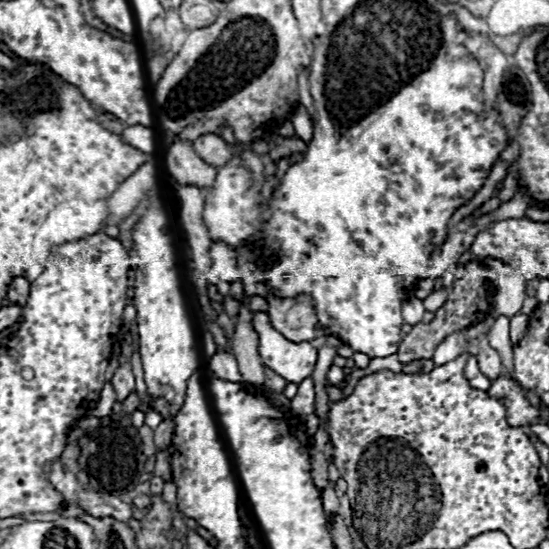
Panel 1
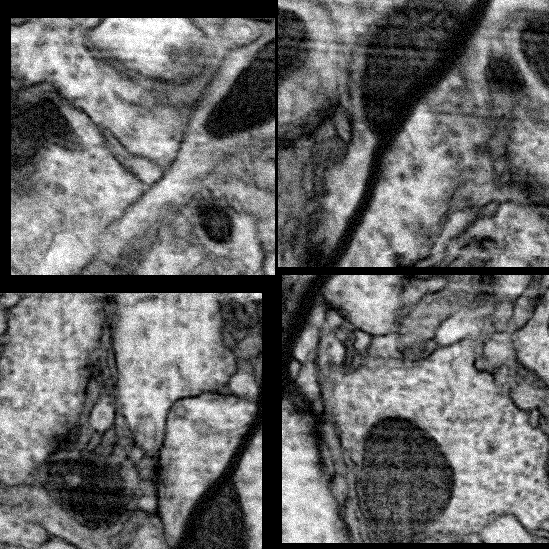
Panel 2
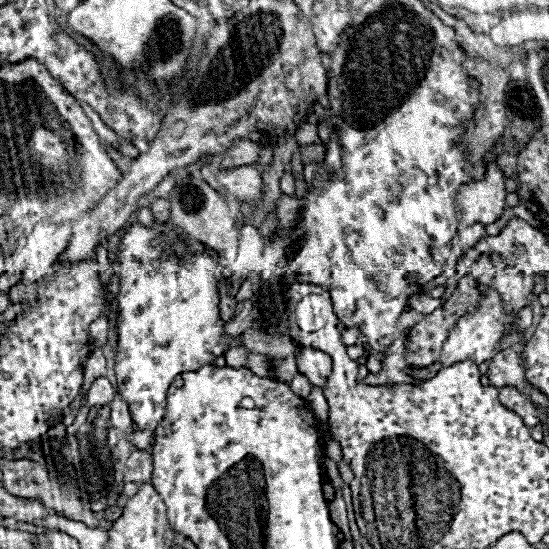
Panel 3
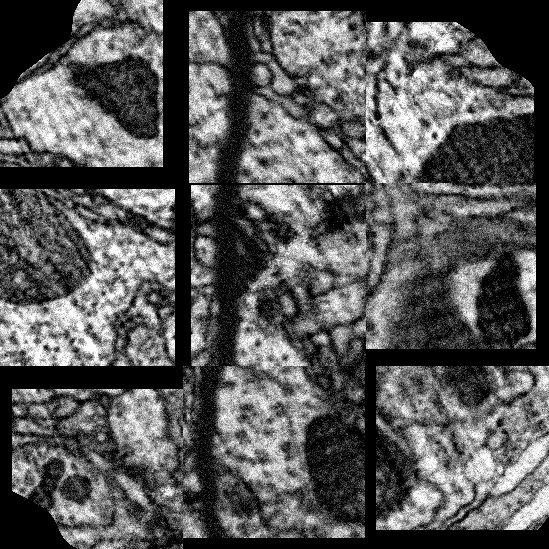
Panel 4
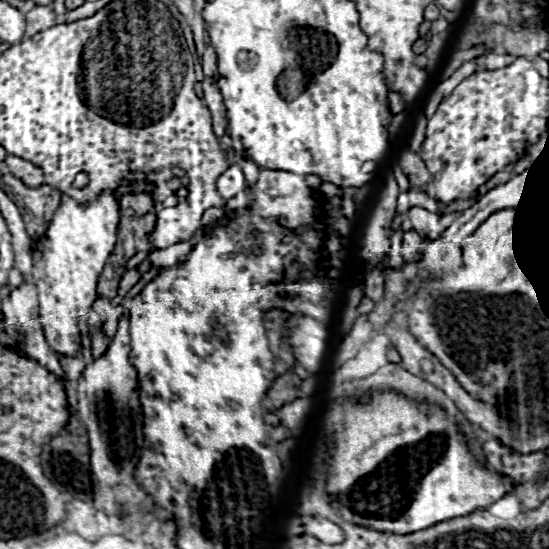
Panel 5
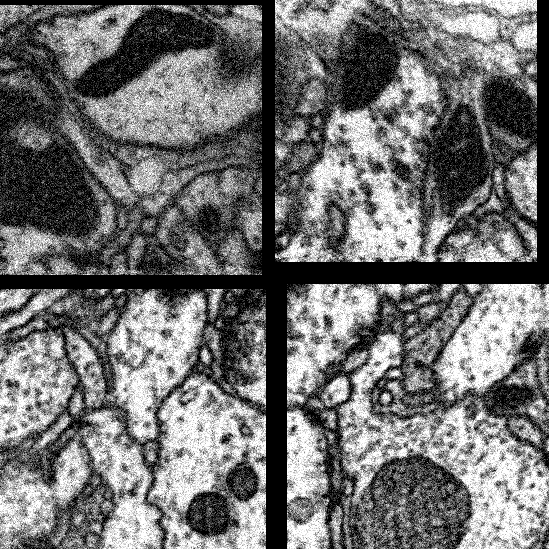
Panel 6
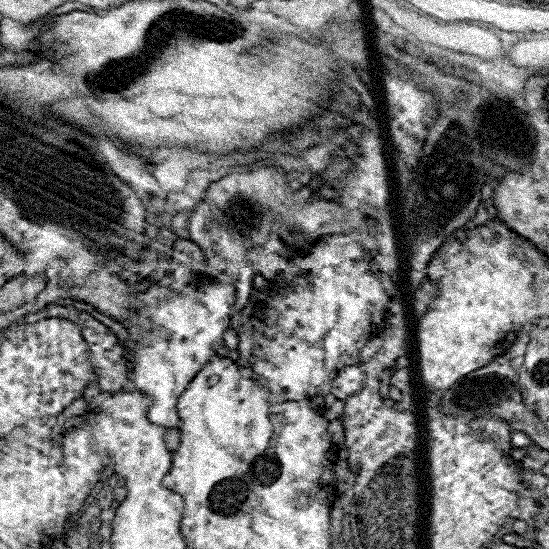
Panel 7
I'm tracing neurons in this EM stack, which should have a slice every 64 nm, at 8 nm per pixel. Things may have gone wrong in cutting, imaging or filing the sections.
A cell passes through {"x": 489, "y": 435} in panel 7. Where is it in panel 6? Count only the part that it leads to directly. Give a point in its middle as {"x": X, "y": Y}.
{"x": 521, "y": 426}

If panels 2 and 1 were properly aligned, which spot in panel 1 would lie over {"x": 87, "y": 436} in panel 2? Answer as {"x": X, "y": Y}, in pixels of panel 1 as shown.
{"x": 106, "y": 404}

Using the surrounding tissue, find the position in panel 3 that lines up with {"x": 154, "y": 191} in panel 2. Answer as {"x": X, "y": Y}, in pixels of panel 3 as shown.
{"x": 133, "y": 167}

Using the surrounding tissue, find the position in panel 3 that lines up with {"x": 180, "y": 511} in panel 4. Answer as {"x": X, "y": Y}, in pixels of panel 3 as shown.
{"x": 521, "y": 246}

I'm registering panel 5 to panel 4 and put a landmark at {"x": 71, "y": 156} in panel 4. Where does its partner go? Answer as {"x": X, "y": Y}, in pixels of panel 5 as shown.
{"x": 220, "y": 64}

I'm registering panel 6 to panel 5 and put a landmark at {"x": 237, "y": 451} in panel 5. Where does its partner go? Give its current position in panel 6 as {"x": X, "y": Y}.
{"x": 354, "y": 108}

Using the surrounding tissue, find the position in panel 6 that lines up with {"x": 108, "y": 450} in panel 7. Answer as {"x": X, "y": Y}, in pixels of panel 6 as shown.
{"x": 93, "y": 465}

